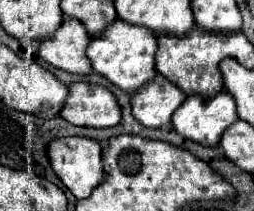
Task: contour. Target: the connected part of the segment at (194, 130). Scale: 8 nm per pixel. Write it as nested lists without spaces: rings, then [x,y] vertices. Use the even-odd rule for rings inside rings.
[[[221,91],[213,99],[201,99],[191,95],[185,99],[185,107],[173,117],[173,127],[185,139],[193,139],[205,147],[217,147],[225,129],[237,121],[235,99]]]

